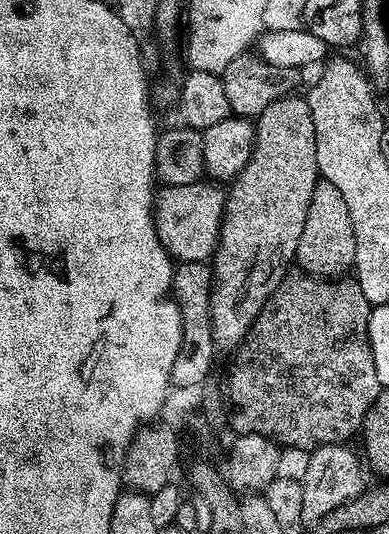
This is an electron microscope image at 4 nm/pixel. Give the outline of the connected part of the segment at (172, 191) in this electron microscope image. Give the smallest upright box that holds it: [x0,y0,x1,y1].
[153,178,226,261]

